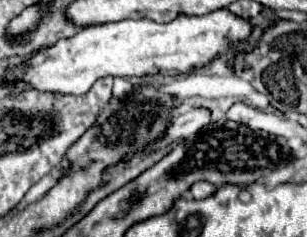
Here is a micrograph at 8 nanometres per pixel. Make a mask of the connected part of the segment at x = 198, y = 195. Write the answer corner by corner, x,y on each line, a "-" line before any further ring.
199,181
199,183
193,183
189,191
191,191
193,199
205,199
215,191
215,187
211,183
207,183
207,181

